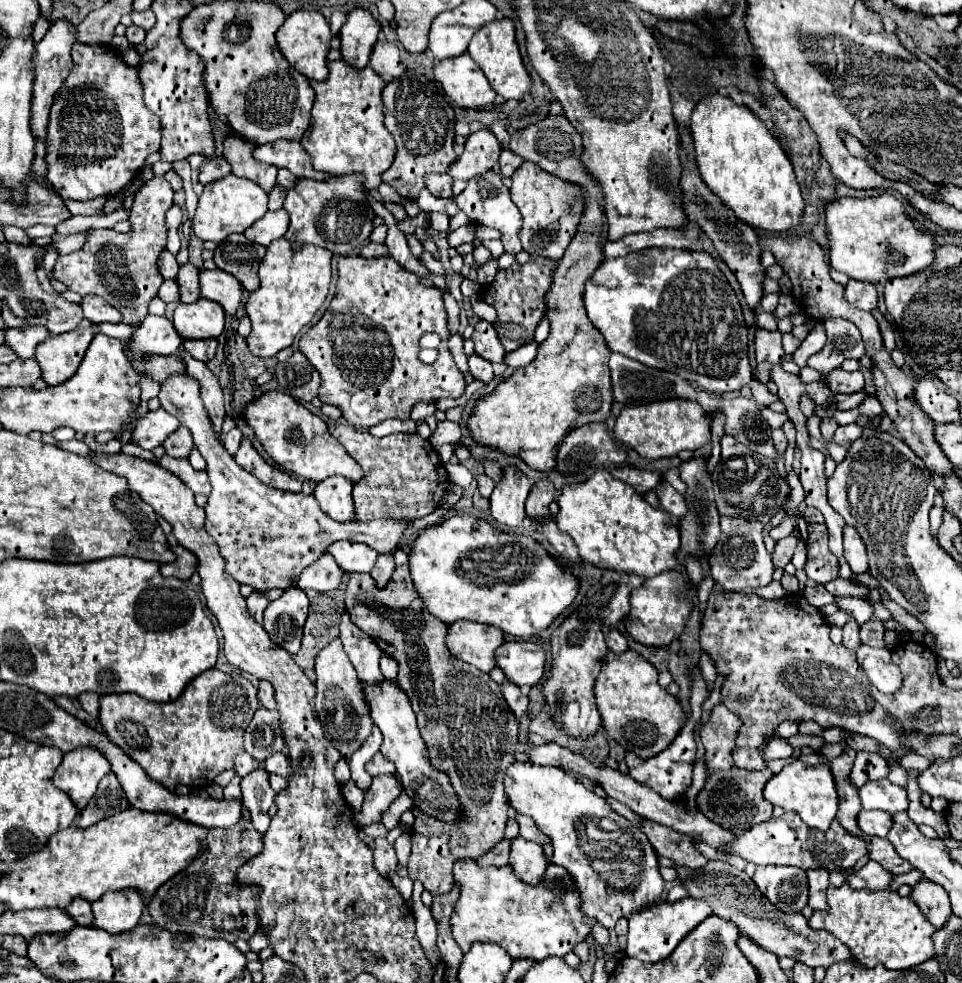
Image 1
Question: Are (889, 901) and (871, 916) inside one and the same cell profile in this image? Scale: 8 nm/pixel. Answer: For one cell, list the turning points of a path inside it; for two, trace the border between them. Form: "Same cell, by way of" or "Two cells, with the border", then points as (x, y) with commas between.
Same cell, by way of (882, 912)

